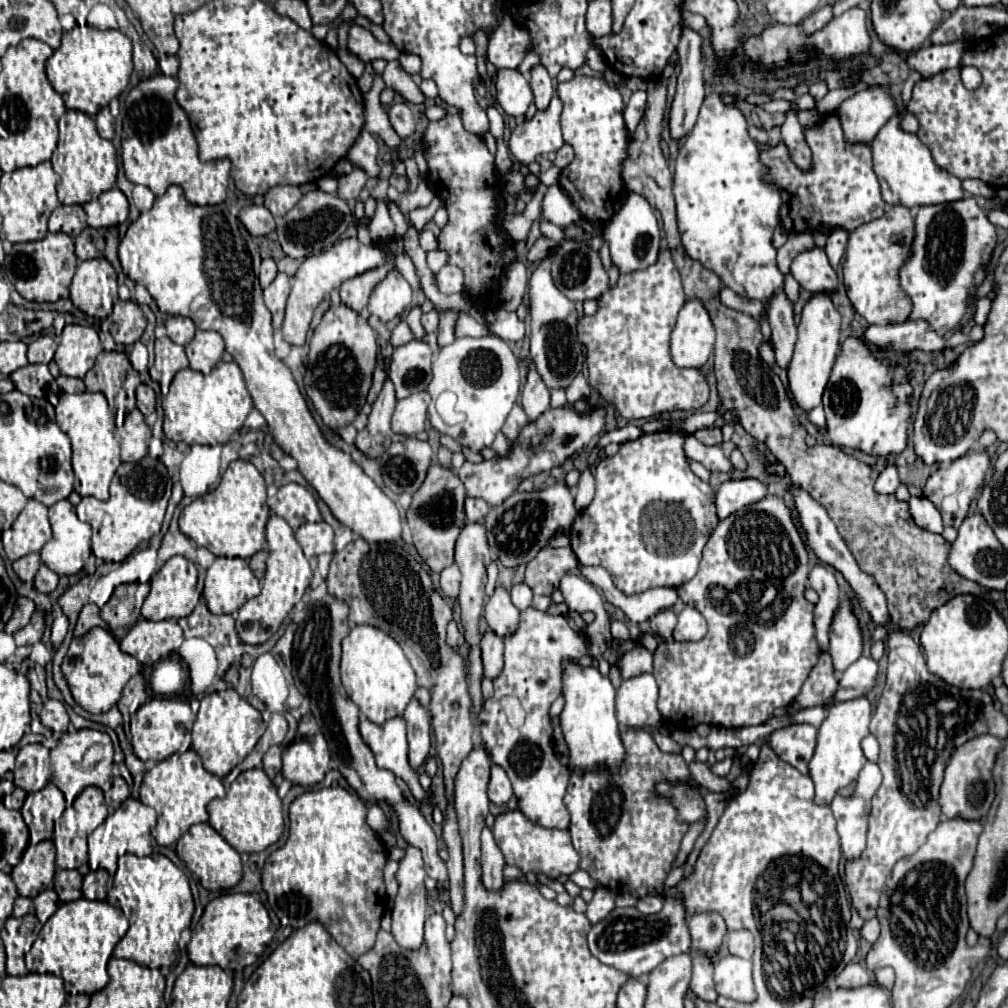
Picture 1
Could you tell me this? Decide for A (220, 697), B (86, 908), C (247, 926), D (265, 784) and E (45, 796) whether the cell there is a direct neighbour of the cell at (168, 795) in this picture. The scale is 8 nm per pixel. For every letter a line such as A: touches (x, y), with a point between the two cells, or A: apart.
A: touches (203, 765)
B: apart
C: apart
D: touches (211, 800)
E: apart

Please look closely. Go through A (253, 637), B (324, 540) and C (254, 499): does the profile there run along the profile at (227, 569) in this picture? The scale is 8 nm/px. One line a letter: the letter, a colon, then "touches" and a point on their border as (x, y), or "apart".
A: touches (251, 599)
B: apart
C: touches (232, 557)

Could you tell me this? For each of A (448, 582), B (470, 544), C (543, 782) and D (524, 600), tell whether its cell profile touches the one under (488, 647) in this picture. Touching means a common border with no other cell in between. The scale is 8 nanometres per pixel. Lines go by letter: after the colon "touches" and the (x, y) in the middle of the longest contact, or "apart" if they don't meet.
A: apart
B: touches (480, 654)
C: touches (503, 659)
D: apart

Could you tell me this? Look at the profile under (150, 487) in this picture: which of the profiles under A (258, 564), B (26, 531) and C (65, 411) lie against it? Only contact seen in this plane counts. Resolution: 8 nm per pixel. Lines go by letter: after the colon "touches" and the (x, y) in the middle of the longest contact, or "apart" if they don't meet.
A: apart
B: apart
C: touches (108, 488)

